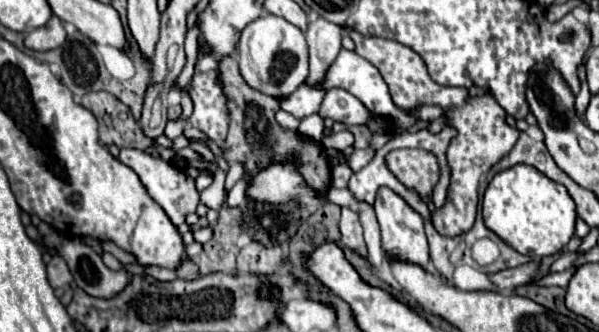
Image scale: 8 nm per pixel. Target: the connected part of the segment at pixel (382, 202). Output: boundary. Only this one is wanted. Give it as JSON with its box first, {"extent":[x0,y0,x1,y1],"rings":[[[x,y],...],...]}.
{"extent":[375,186,429,268],"rings":[[[381,186],[375,196],[375,212],[381,226],[381,238],[383,238],[383,250],[389,258],[405,258],[407,262],[417,262],[419,266],[427,268],[429,262],[429,246],[423,230],[423,218],[391,188]]]}

